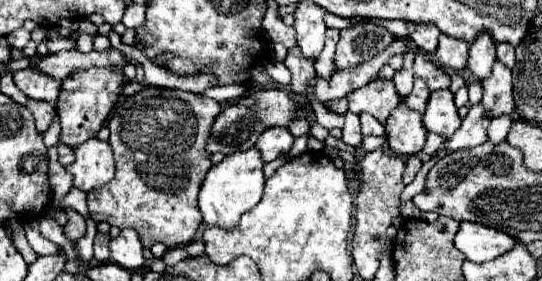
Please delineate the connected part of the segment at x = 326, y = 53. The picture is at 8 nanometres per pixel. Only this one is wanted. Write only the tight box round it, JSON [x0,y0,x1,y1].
[314,30,338,80]

